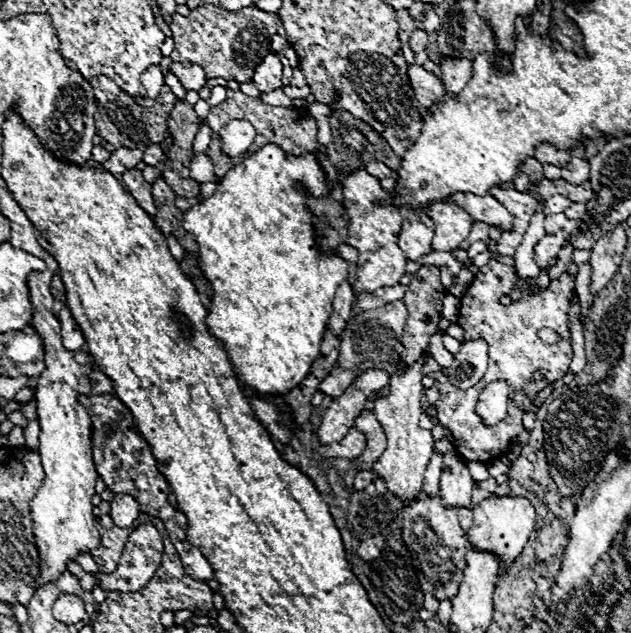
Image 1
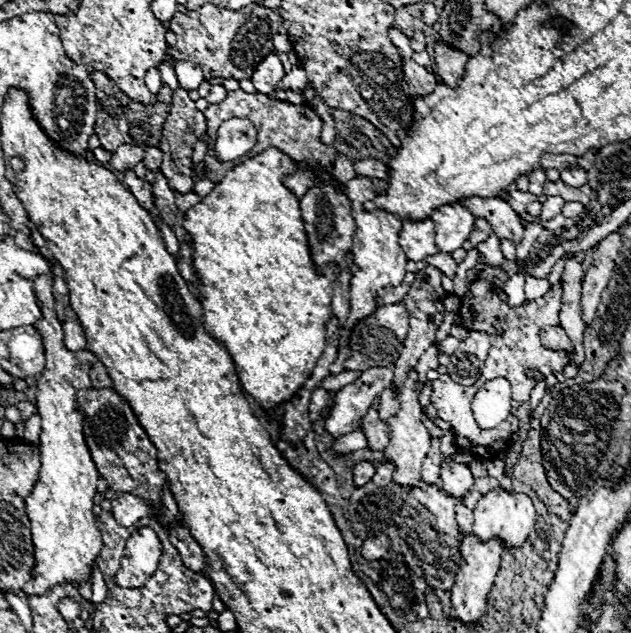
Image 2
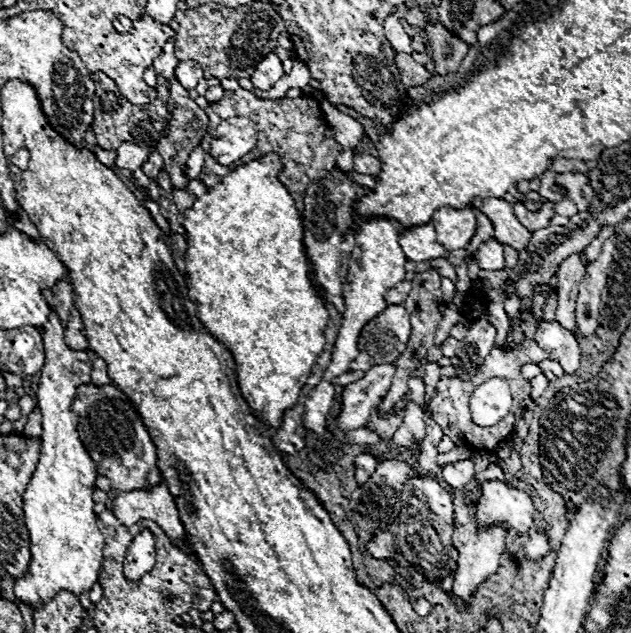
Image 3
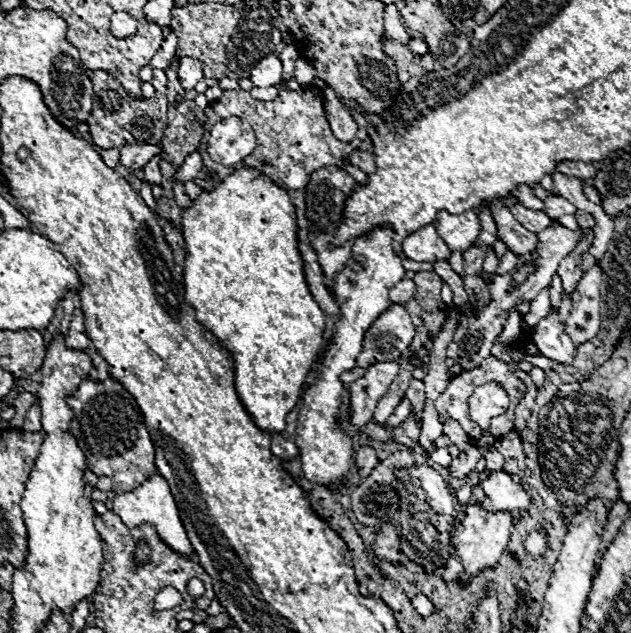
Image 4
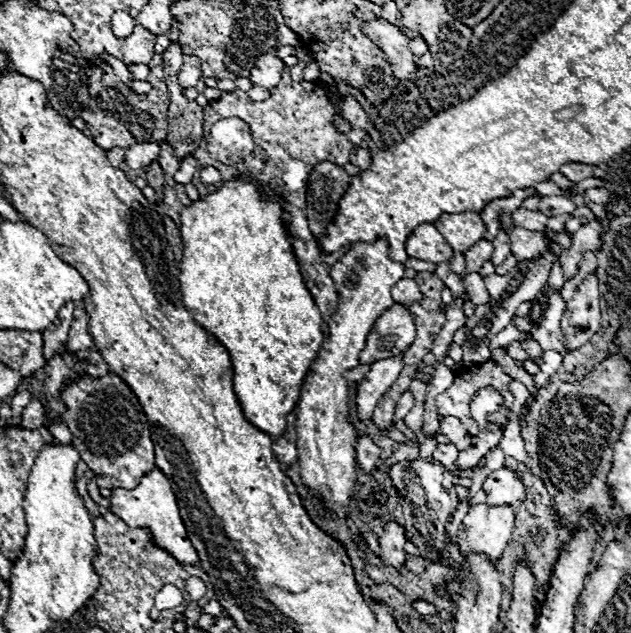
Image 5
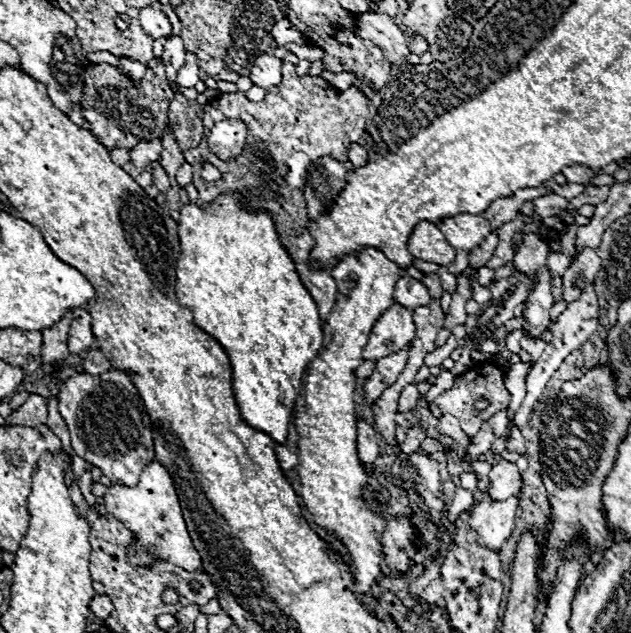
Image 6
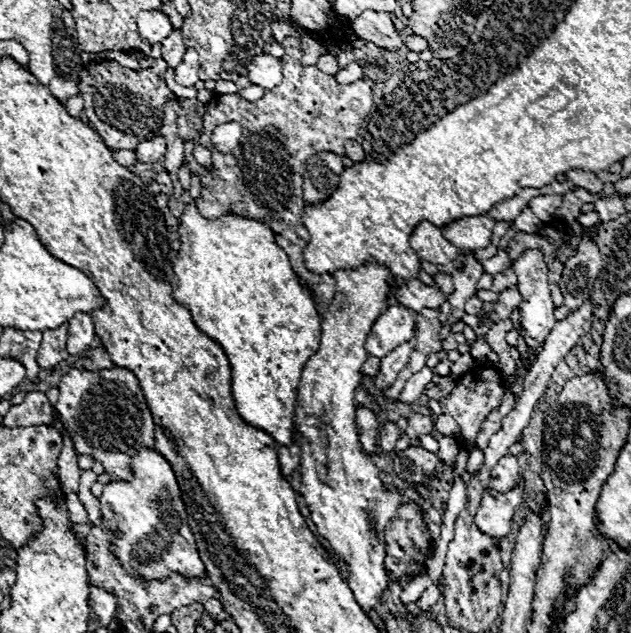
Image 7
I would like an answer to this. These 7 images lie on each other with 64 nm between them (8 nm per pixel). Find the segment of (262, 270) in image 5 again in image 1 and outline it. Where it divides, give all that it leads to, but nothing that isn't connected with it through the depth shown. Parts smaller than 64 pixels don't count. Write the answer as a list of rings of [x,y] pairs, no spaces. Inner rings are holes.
[[[266,144],[242,164],[228,170],[216,192],[186,210],[182,220],[182,226],[198,240],[198,266],[212,288],[206,326],[224,344],[240,380],[258,396],[282,396],[310,374],[312,362],[320,354],[332,312],[332,298],[340,282],[348,276],[348,262],[340,256],[320,252],[314,242],[304,200],[308,192],[312,196],[330,192],[316,156],[306,154],[296,158],[274,144]],[[294,180],[306,182],[306,192],[298,192],[292,186]]]

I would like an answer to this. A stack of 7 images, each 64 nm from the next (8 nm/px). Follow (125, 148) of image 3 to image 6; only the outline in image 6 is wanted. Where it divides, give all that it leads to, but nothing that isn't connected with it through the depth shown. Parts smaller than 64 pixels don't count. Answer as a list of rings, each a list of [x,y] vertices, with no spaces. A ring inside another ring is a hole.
[[[156,138],[152,142],[140,142],[130,150],[132,164],[136,164],[136,166],[148,166],[148,164],[160,160],[160,154],[162,154],[162,140],[160,138]]]

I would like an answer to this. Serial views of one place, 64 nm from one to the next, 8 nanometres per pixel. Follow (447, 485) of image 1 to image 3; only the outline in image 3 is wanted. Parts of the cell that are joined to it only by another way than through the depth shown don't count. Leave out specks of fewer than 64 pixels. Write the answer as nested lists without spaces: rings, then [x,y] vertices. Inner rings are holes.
[[[472,458],[458,460],[458,462],[442,466],[442,478],[452,488],[464,490],[472,482],[472,478],[474,478],[474,462],[472,462]]]

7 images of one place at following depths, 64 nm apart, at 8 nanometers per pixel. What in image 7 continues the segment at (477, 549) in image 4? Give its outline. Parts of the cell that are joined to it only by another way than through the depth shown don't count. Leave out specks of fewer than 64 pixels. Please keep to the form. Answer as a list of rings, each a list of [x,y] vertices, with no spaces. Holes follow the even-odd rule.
[[[522,476],[518,478],[518,484],[510,492],[504,492],[504,494],[494,492],[494,490],[484,492],[482,504],[474,516],[476,526],[484,534],[490,534],[492,538],[502,538],[506,534],[510,534],[512,516],[514,516],[518,504],[522,502],[522,496],[524,496]]]

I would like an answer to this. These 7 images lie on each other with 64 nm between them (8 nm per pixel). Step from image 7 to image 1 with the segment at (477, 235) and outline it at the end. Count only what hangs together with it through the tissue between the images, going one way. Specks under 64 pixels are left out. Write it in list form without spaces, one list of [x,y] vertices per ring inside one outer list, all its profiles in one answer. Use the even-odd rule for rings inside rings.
[[[440,202],[430,204],[426,214],[434,220],[434,238],[432,238],[432,250],[440,252],[452,252],[464,242],[470,234],[470,228],[474,224],[474,218],[460,206],[452,202]]]

